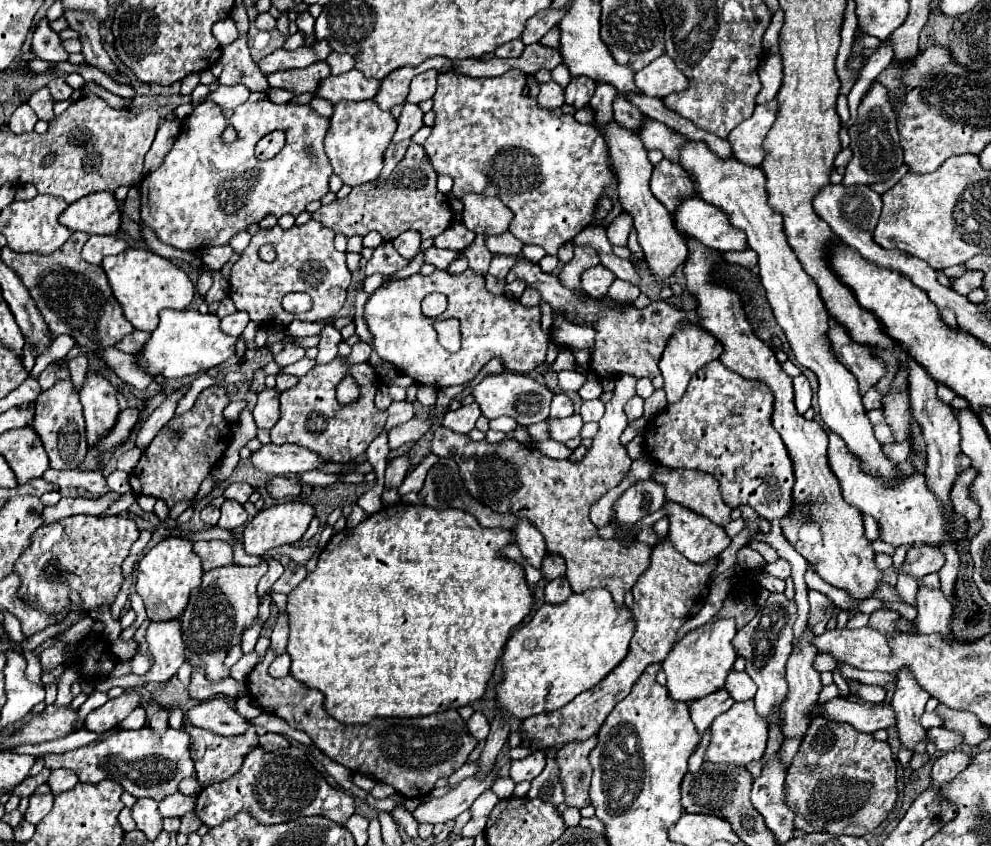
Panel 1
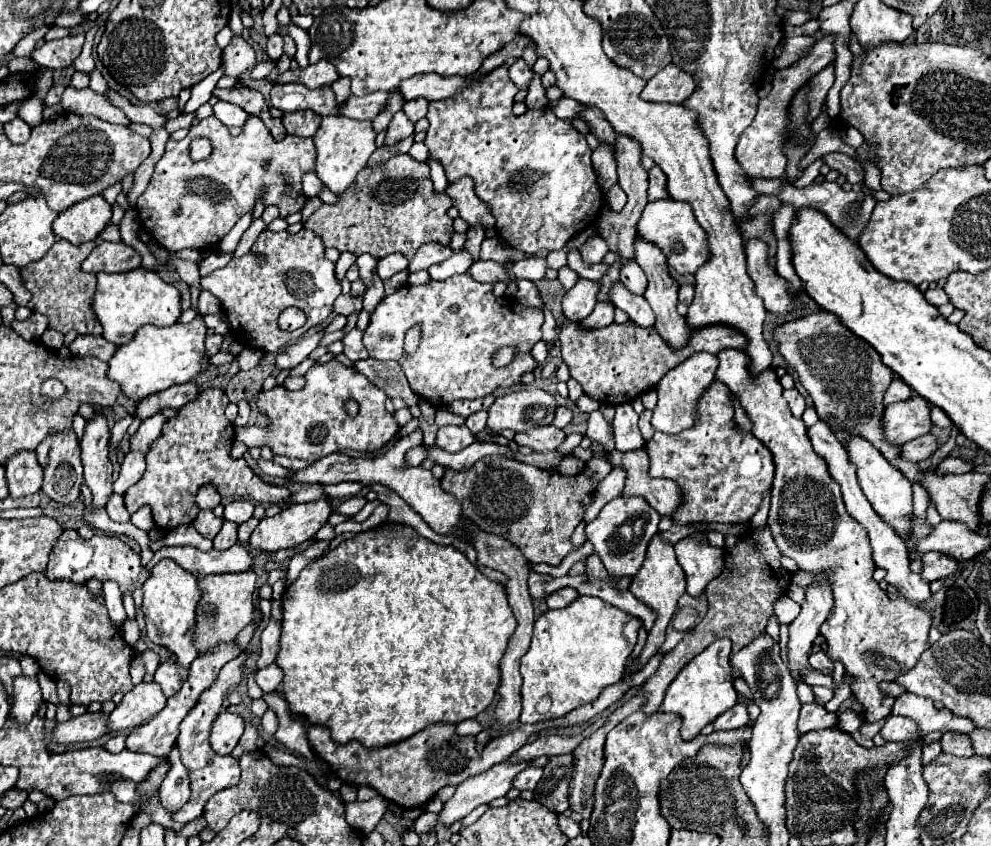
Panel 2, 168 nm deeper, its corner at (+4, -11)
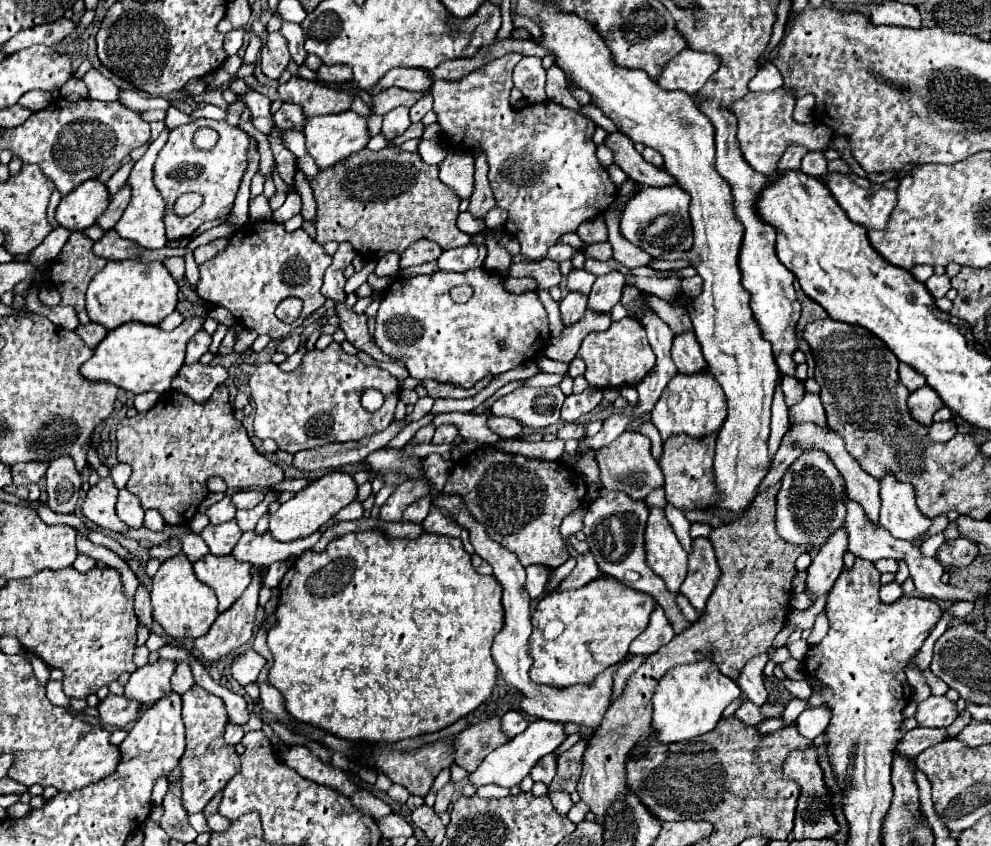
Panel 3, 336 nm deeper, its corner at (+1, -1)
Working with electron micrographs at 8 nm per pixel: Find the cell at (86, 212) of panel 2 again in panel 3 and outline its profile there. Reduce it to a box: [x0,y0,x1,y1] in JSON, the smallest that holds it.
[56,180,110,232]

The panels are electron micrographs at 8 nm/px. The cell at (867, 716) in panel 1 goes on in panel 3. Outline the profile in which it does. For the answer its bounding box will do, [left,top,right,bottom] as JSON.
[918,696,958,728]

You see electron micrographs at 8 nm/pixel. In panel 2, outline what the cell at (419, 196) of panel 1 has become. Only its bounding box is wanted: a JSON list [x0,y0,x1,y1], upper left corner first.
[305,154,453,260]

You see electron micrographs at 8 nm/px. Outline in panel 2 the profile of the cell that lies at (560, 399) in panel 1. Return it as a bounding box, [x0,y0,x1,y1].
[553,406,573,428]

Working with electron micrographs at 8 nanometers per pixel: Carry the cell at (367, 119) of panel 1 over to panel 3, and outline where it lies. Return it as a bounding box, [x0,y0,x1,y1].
[304,110,370,170]

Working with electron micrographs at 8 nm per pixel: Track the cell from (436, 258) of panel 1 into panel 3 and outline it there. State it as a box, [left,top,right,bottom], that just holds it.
[438,244,486,272]

